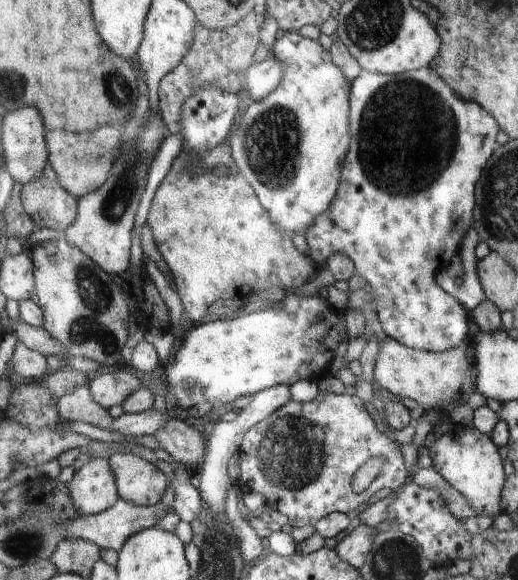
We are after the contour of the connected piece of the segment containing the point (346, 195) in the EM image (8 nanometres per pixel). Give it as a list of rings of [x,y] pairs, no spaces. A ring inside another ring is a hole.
[[[430,67],[406,71],[403,74],[380,74],[361,70],[358,77],[351,82],[351,123],[350,151],[347,163],[343,163],[343,191],[339,191],[339,199],[330,203],[329,209],[315,218],[313,225],[303,231],[307,240],[308,254],[315,263],[325,264],[330,255],[344,253],[354,263],[357,273],[372,287],[372,308],[379,318],[379,323],[386,337],[398,340],[407,347],[416,350],[443,352],[457,348],[469,333],[467,311],[447,293],[435,293],[435,271],[441,259],[447,264],[453,255],[460,251],[466,231],[471,229],[475,207],[475,183],[479,181],[485,163],[493,155],[497,145],[495,137],[499,133],[498,121],[481,104],[464,100],[447,83],[446,80]]]

